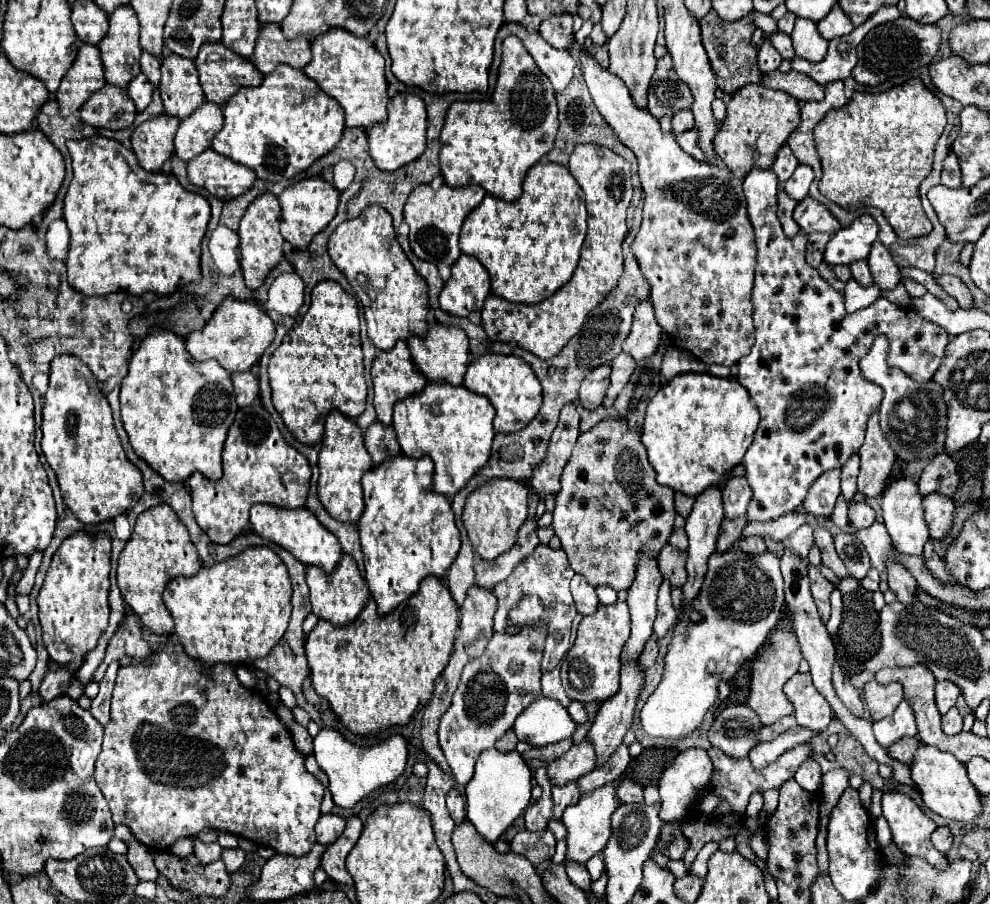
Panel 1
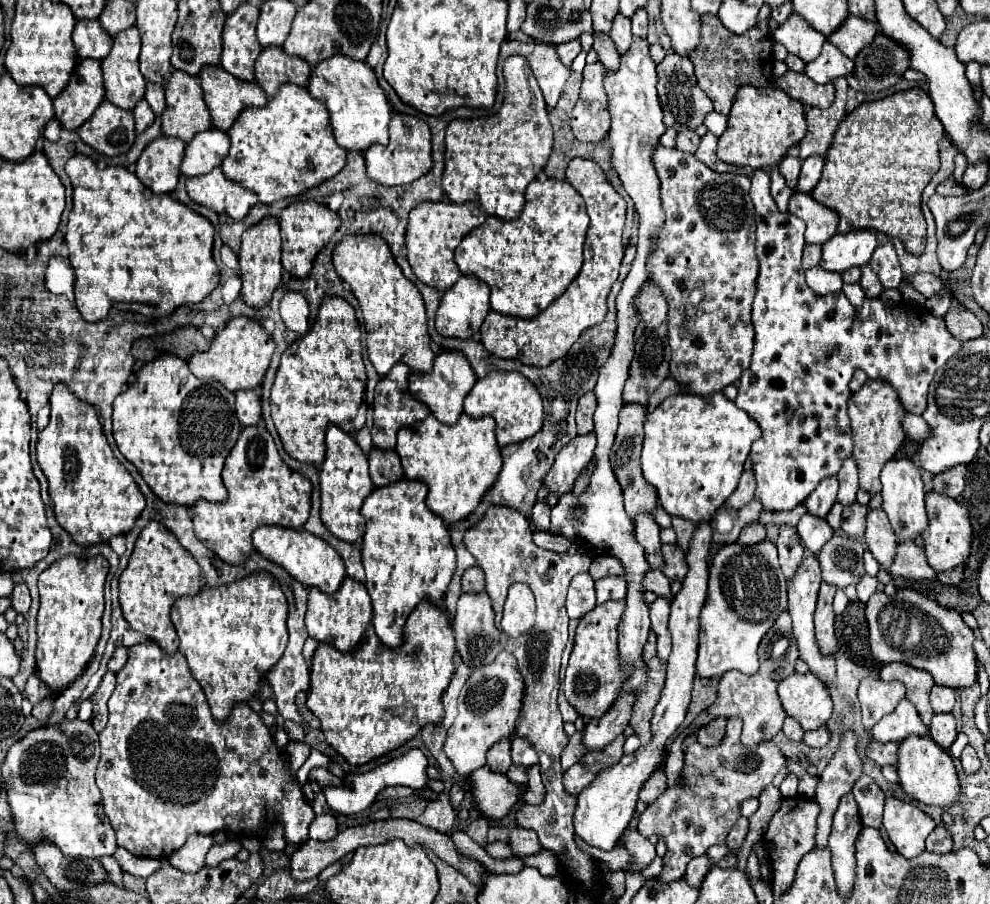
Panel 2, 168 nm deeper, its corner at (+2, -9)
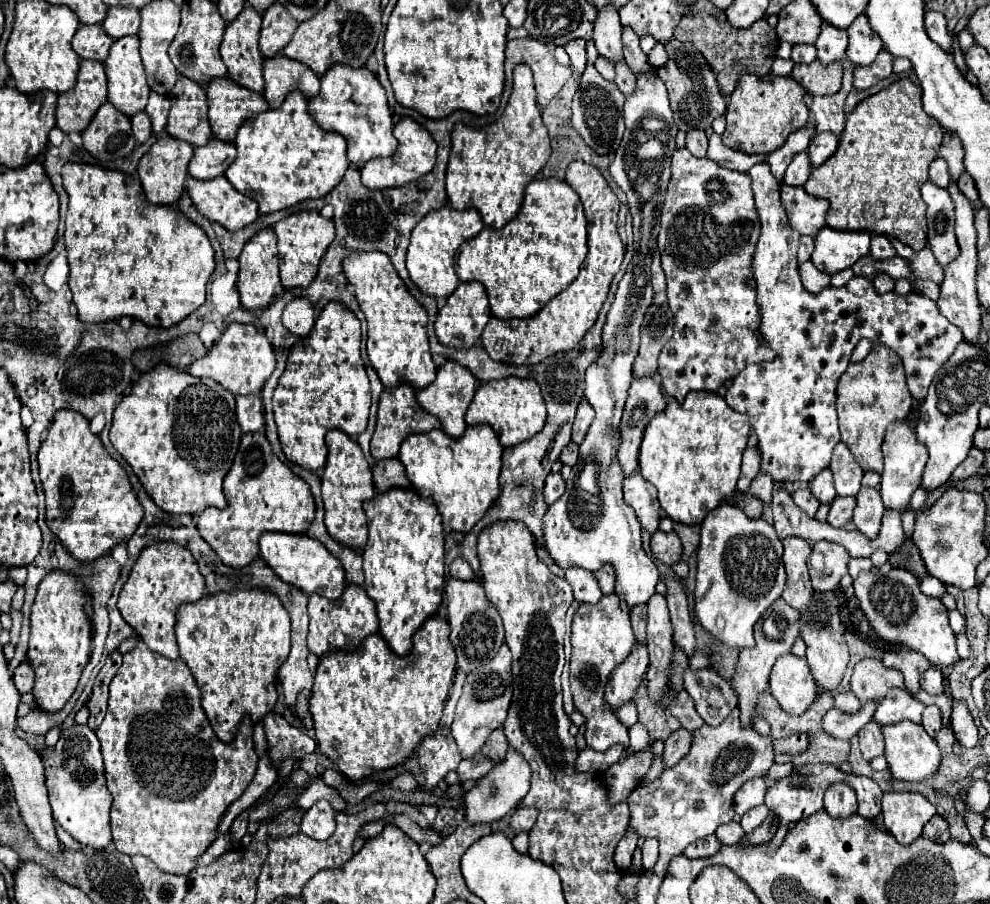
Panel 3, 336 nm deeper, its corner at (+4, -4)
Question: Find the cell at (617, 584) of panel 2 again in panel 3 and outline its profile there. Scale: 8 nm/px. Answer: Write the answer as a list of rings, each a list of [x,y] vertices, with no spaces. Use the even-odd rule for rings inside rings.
[[[606,563],[602,569],[594,571],[594,577],[598,579],[600,583],[600,589],[604,595],[612,593],[614,591],[614,581],[616,581],[616,573],[614,573],[614,567],[610,563]]]

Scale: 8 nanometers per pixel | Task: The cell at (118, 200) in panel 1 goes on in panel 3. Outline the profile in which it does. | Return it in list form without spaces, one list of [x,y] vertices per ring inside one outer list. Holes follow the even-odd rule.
[[[72,163],[64,167],[64,189],[70,197],[66,215],[66,251],[70,263],[72,303],[84,323],[104,323],[120,317],[138,319],[150,327],[172,327],[206,301],[206,285],[214,273],[214,251],[202,229],[180,211],[152,205],[144,199],[138,179],[96,165]]]

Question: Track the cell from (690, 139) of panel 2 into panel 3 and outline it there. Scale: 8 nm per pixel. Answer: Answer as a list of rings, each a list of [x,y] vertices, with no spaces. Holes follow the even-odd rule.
[[[704,131],[686,133],[686,149],[696,157],[706,157],[706,149],[708,149],[706,133]]]

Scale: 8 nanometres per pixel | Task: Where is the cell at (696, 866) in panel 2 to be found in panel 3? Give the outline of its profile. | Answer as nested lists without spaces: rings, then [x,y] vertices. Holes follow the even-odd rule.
[[[712,835],[712,837],[706,837],[706,839],[700,839],[700,841],[692,843],[684,851],[684,855],[686,857],[692,857],[692,859],[696,859],[696,857],[708,857],[708,855],[714,855],[720,847],[722,847],[722,843],[718,841],[716,835]]]

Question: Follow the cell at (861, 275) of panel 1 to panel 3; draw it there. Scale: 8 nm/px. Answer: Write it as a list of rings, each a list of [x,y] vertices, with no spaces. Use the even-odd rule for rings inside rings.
[[[880,275],[880,277],[874,277],[872,279],[872,283],[874,283],[874,287],[878,289],[878,293],[888,293],[888,291],[892,291],[894,289],[894,279],[890,277],[890,275]]]

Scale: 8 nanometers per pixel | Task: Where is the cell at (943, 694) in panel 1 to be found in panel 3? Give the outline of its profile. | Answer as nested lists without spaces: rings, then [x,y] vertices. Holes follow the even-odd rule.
[[[928,667],[920,677],[920,687],[930,695],[944,693],[944,675],[938,667]]]

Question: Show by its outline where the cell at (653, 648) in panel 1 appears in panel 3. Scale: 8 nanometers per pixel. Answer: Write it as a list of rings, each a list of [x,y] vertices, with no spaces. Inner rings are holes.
[[[636,605],[630,609],[630,623],[638,641],[646,641],[646,607]]]

